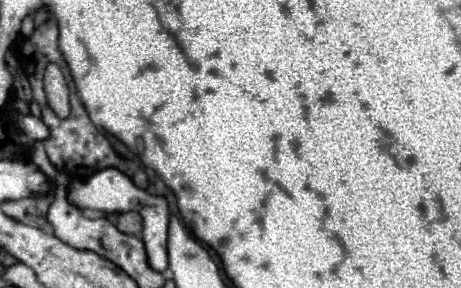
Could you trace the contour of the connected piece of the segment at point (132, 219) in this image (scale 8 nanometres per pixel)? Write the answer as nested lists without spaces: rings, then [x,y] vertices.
[[[124,212],[118,216],[118,230],[132,234],[132,236],[140,236],[142,234],[142,218],[136,212]]]

